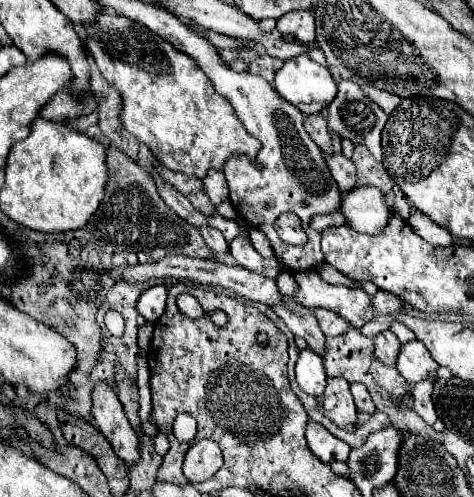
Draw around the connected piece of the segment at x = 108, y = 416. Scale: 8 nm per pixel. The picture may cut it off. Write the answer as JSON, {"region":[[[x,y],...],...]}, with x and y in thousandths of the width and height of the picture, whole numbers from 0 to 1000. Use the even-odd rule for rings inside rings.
{"region":[[[222,771],[196,783],[196,839],[205,847],[200,859],[222,875],[251,924],[264,924],[268,940],[289,936],[297,924],[293,879],[268,847],[247,795]]]}

